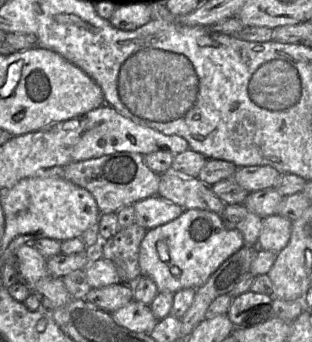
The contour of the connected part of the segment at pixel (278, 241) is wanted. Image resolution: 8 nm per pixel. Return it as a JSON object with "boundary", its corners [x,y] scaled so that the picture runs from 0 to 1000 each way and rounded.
{"boundary":[[[891,626],[849,635],[840,640],[824,719],[837,731],[891,740],[926,711],[933,678],[936,646],[929,640]]]}

